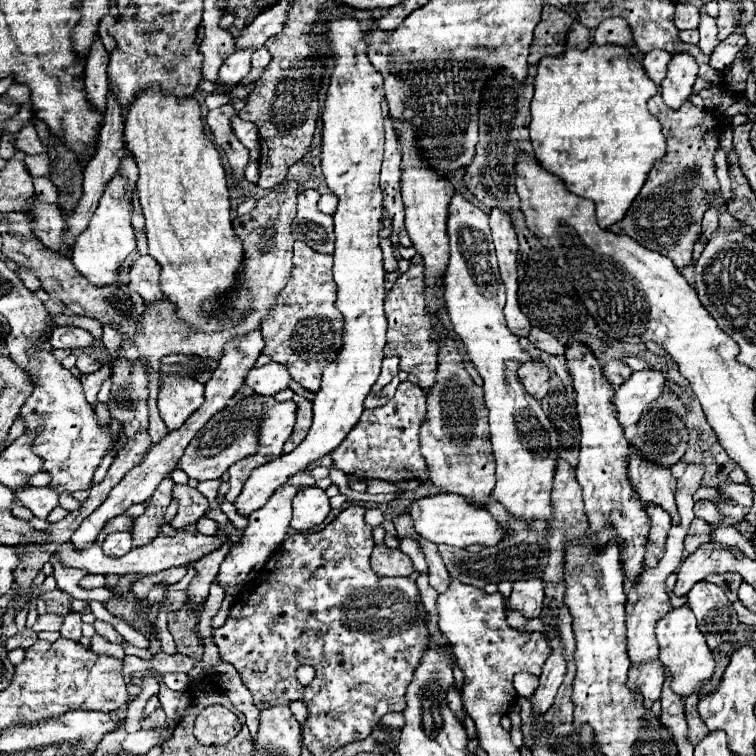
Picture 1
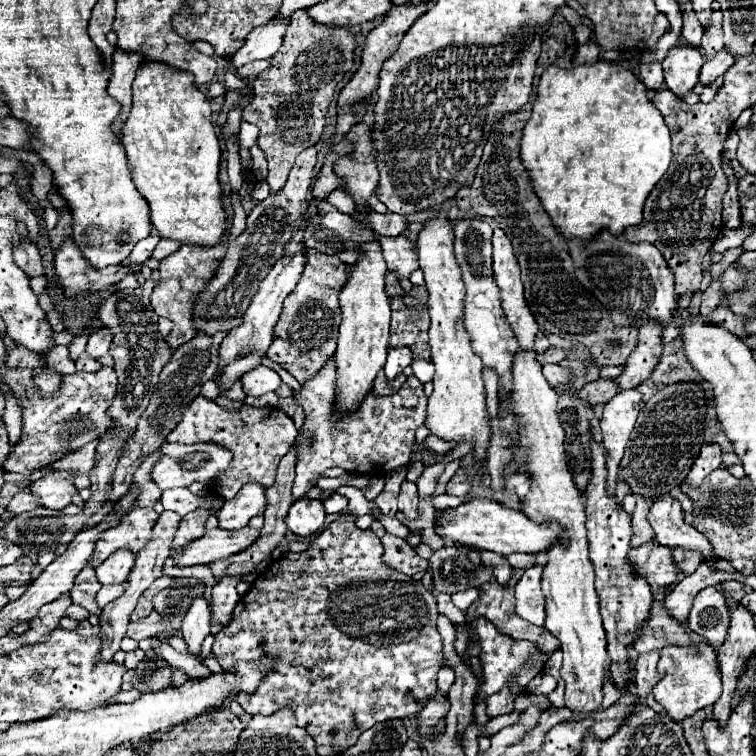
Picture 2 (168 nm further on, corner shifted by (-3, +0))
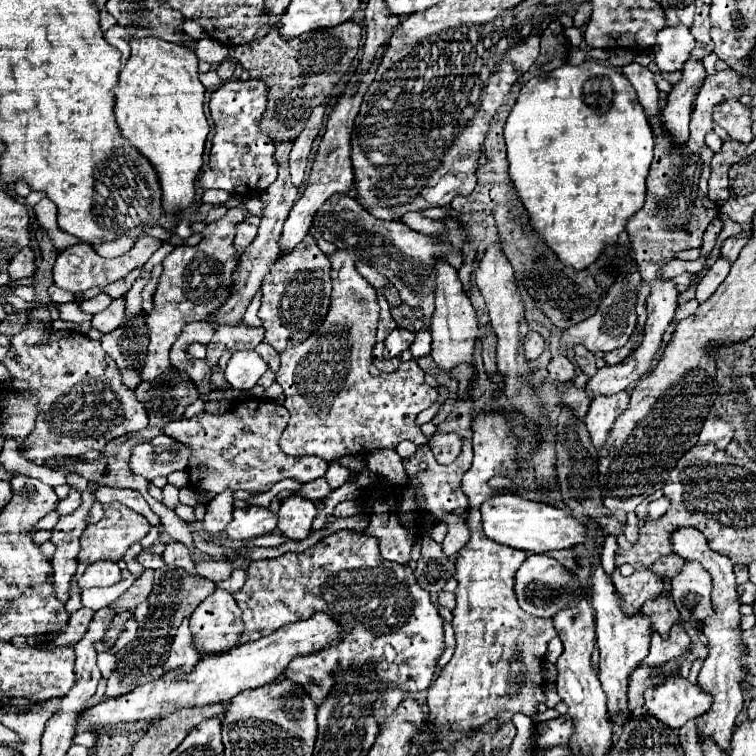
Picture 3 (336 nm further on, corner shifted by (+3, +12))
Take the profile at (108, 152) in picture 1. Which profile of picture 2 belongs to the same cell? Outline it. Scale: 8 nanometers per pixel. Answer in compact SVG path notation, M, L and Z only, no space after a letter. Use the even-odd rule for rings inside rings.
M115 50L113 54L113 66L111 66L111 78L109 78L107 92L111 98L115 98L121 104L121 112L111 126L117 138L121 138L121 130L125 126L123 122L129 118L129 110L132 107L132 83L141 65L139 62L141 62L139 56L125 54L123 50Z

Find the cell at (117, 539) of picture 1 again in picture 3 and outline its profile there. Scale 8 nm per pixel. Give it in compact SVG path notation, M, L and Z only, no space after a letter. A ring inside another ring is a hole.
M97 562L97 564L91 564L77 582L81 590L93 588L93 586L113 586L121 582L121 570L115 562Z

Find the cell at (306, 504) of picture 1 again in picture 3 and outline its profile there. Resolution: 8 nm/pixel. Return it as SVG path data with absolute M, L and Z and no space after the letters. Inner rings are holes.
M289 496L279 510L279 524L283 536L289 540L305 540L311 532L311 522L317 516L317 506L301 496Z

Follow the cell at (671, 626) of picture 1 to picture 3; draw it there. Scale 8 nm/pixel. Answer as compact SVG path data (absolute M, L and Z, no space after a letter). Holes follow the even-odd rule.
M683 676L667 678L665 684L645 692L645 706L651 716L671 730L679 730L687 720L699 718L711 708L709 694Z

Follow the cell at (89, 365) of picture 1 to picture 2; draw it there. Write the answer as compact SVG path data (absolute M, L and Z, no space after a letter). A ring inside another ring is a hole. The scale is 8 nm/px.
M97 330L95 334L89 336L89 342L87 342L87 350L85 350L85 352L87 352L91 358L101 358L101 356L107 354L111 340L113 340L111 332L107 332L107 330Z

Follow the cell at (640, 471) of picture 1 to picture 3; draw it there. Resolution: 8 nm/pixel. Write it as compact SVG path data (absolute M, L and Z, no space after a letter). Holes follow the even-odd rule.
M681 528L673 532L673 548L683 560L697 560L705 566L705 570L713 578L713 590L711 590L711 602L713 602L713 616L703 620L703 634L709 640L709 658L703 662L703 668L699 672L699 688L707 694L711 694L713 704L705 716L697 718L697 732L699 740L703 742L705 738L715 740L715 744L723 750L729 752L731 744L731 734L735 728L735 718L743 708L743 692L741 692L741 656L745 654L745 646L741 646L741 634L739 630L739 600L737 600L737 584L735 584L735 574L733 574L733 564L727 556L721 556L713 550L709 550L707 540L701 532L695 528Z

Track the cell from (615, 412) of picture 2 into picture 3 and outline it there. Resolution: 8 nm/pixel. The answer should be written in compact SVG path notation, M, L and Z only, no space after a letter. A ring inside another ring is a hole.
M617 392L613 396L597 396L591 402L589 412L585 416L585 428L591 434L591 442L597 450L603 448L609 436L609 428L613 426L613 420L627 408L627 404L629 404L627 392Z

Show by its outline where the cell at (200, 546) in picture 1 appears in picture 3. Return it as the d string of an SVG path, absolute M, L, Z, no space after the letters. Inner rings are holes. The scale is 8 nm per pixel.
M247 506L235 510L235 518L231 520L225 534L231 540L251 540L269 534L275 526L277 526L277 514L273 514L269 508Z

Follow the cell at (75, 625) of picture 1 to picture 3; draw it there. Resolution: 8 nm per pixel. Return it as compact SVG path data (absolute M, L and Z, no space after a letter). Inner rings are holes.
M81 608L81 610L73 612L71 618L69 618L69 624L65 626L65 630L61 634L57 634L53 644L57 646L73 646L73 644L77 644L77 640L81 640L85 636L93 616L95 616L95 612L89 610L89 608Z

